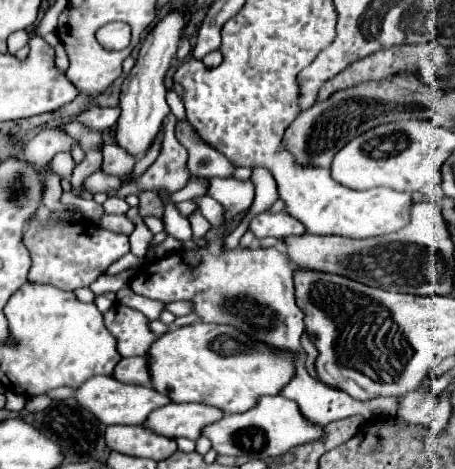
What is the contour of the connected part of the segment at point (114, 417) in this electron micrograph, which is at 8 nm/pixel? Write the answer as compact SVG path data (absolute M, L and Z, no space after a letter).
M96 376L76 390L76 402L80 402L80 406L94 414L100 422L110 426L110 424L142 424L154 408L164 406L170 400L164 394L152 390L152 386L132 386L122 384L110 376Z

